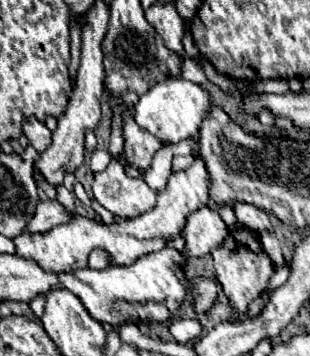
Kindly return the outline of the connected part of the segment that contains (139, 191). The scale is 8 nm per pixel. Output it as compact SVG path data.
M112 160L104 172L98 172L92 184L92 192L98 204L110 210L118 218L134 218L144 212L128 212L128 200L134 206L154 200L154 192L142 178L126 174L126 166L120 160Z

